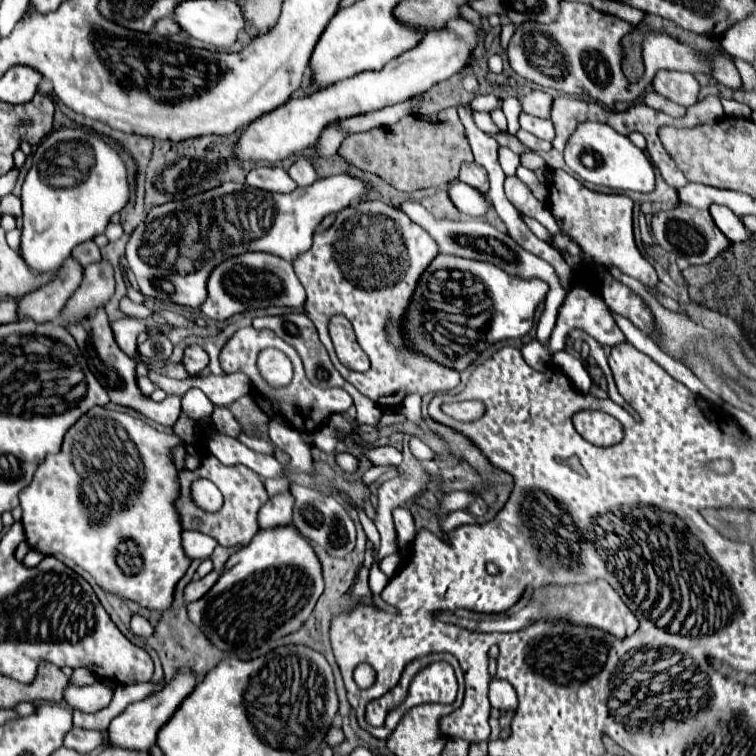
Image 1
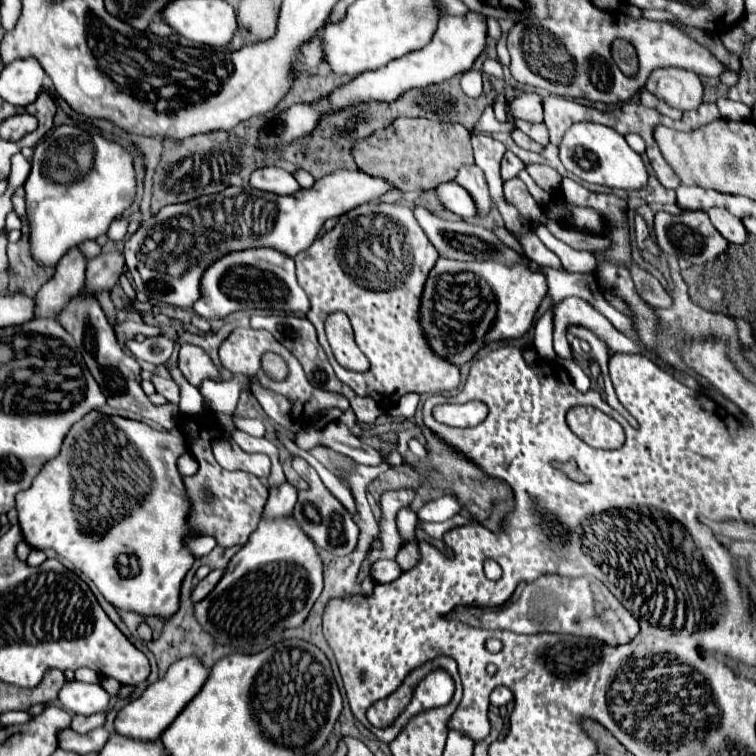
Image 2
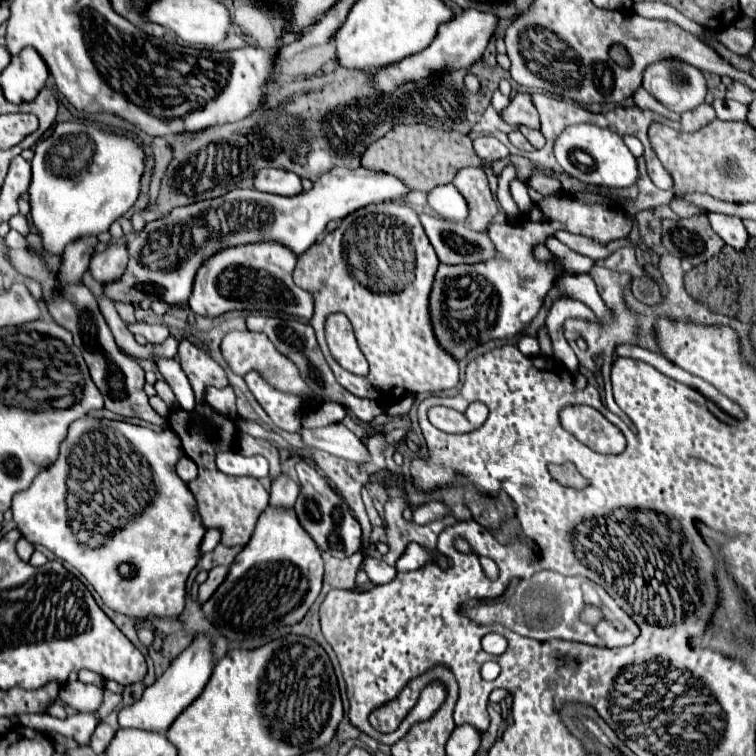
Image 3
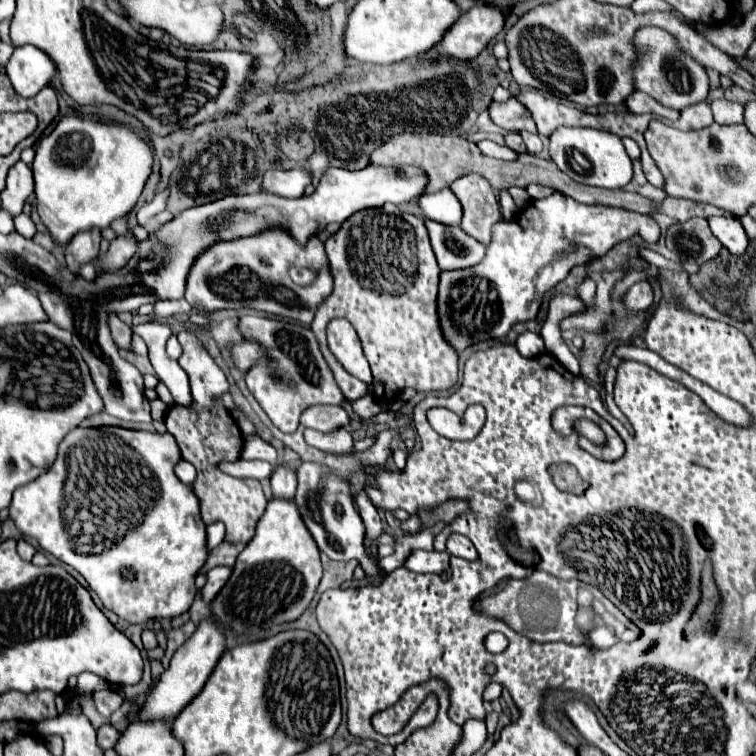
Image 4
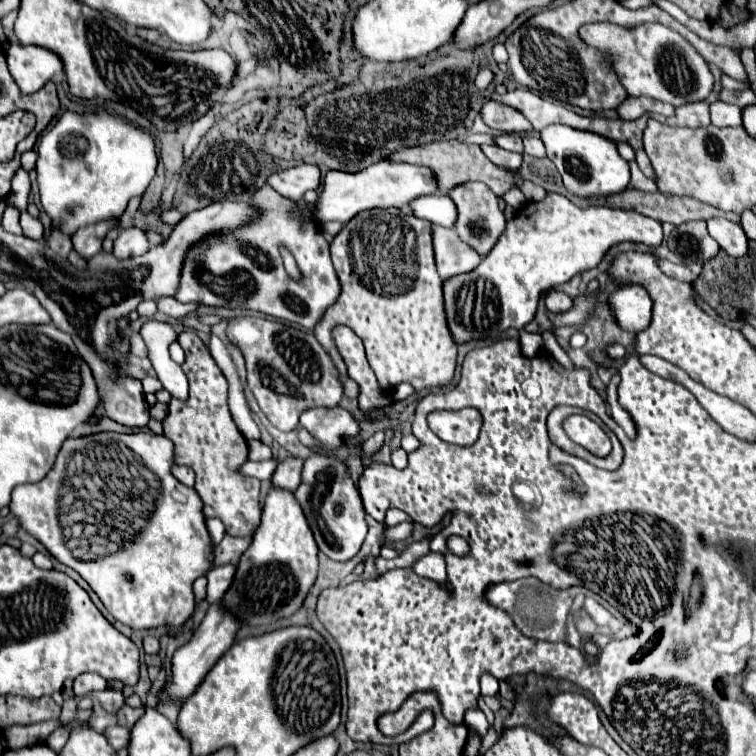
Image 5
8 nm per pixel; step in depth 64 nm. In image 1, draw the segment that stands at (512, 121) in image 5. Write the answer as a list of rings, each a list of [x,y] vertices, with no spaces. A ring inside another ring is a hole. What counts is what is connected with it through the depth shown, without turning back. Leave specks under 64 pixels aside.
[[[534,90],[528,96],[522,96],[522,110],[538,116],[538,118],[550,118],[550,108],[552,108],[554,96],[544,92],[544,90]]]

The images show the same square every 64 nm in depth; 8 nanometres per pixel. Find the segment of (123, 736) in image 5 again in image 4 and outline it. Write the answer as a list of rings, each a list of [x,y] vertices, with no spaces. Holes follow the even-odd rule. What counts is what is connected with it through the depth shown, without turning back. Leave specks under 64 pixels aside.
[[[104,724],[98,728],[97,741],[102,750],[108,750],[115,746],[120,737],[121,732],[118,732],[111,724]]]

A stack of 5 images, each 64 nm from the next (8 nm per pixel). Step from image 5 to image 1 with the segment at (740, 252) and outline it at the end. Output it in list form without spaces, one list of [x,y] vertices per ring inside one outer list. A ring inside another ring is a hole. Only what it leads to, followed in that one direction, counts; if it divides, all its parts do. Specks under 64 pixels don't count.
[[[712,204],[709,212],[713,221],[716,222],[716,226],[722,230],[722,234],[724,234],[730,242],[744,242],[744,240],[750,236],[750,232],[748,232],[746,226],[742,224],[742,220],[740,220],[730,208]]]

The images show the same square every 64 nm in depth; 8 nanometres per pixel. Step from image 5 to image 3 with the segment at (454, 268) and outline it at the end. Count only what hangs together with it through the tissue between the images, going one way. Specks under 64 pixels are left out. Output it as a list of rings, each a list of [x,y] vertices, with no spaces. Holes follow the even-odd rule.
[[[420,214],[420,222],[444,264],[476,264],[496,256],[490,236],[486,232],[472,232],[464,222],[440,220],[430,214]]]

